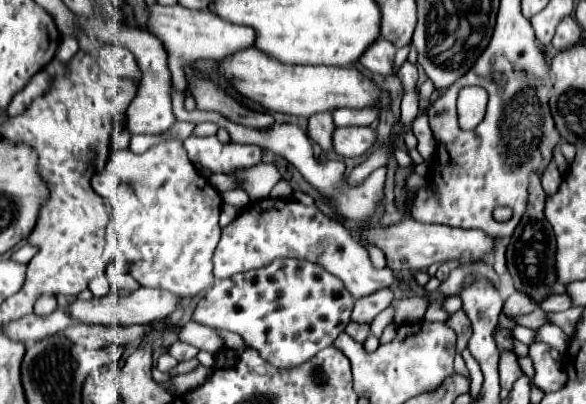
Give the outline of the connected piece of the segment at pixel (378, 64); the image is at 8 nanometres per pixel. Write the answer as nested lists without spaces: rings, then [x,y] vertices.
[[[380,38],[376,46],[370,46],[370,50],[362,54],[360,64],[364,64],[372,74],[392,76],[394,74],[394,54],[396,54],[396,46]]]

